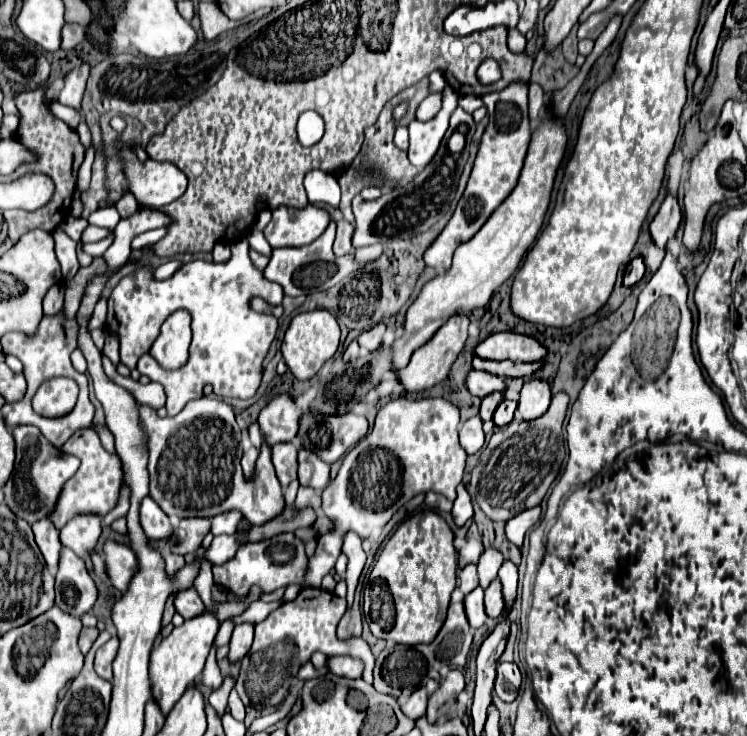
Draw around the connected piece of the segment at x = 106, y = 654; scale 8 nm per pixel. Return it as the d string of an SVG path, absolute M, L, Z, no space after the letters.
M114 634L98 652L96 652L96 660L94 660L94 668L96 674L104 680L112 680L112 662L116 658L118 652L118 636Z

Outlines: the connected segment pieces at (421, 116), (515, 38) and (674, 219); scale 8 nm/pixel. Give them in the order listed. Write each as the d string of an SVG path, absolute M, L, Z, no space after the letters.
M436 92L436 94L430 94L420 106L418 106L418 112L416 112L416 120L420 122L426 122L430 118L434 118L438 114L438 108L442 108L442 94Z
M510 28L508 30L508 48L512 52L524 52L526 48L526 38L518 32L518 28Z
M666 192L664 202L662 202L656 218L650 224L650 234L658 248L666 248L666 242L668 242L668 238L672 238L676 234L680 220L682 220L680 204L674 194Z

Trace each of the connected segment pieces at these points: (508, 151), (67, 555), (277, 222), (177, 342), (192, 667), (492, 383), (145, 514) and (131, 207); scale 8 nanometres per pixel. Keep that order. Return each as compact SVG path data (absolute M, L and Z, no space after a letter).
M510 84L508 88L500 92L492 92L482 96L484 106L488 108L488 126L482 134L480 148L472 166L472 174L466 186L466 192L462 194L450 222L446 228L438 234L438 238L430 244L430 248L424 252L426 266L432 266L440 272L448 270L452 264L452 254L458 244L464 240L470 240L490 218L490 214L506 200L506 196L514 190L524 156L530 142L530 124L528 124L528 84Z
M62 546L62 556L56 574L56 606L72 616L82 616L92 610L98 598L96 584L86 570L84 560L70 548Z
M308 204L302 210L280 206L272 212L272 220L264 230L272 248L306 246L314 242L328 226L330 216L326 210Z
M178 310L162 324L162 330L150 348L150 356L154 356L162 368L176 370L188 360L190 338L190 316L186 310Z
M206 608L202 614L198 614L190 620L184 620L182 626L174 628L166 638L162 638L152 648L152 654L150 654L150 684L152 684L154 700L160 704L164 714L170 712L170 708L180 700L186 686L200 676L218 628L220 628L220 622L218 622L214 610Z
M472 370L468 372L466 376L466 388L472 396L486 396L488 392L502 392L506 390L506 384L502 378L494 376L494 374L486 374L486 372L478 372L478 370Z
M146 496L142 500L140 524L142 524L144 532L146 532L146 536L150 540L156 540L156 542L160 542L160 540L168 542L170 536L172 536L172 530L174 530L168 516L160 510L160 506L150 496Z
M126 194L126 196L122 196L122 198L116 202L116 208L118 208L118 212L120 212L122 218L128 218L128 216L132 216L132 214L138 210L138 204L136 204L136 200L132 198L132 194Z

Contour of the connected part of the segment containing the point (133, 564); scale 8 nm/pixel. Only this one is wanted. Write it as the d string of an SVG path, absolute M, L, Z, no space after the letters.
M106 540L104 542L104 548L102 548L102 554L104 554L104 566L106 566L106 574L110 578L110 584L124 592L138 568L138 562L136 562L136 556L134 552L130 552L128 546L116 542L116 540Z

